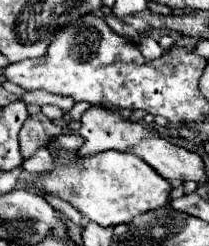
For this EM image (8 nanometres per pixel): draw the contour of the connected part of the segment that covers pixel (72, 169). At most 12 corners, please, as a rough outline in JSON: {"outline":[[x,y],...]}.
{"outline":[[53,154],[37,178],[99,226],[169,204],[139,156]]}

